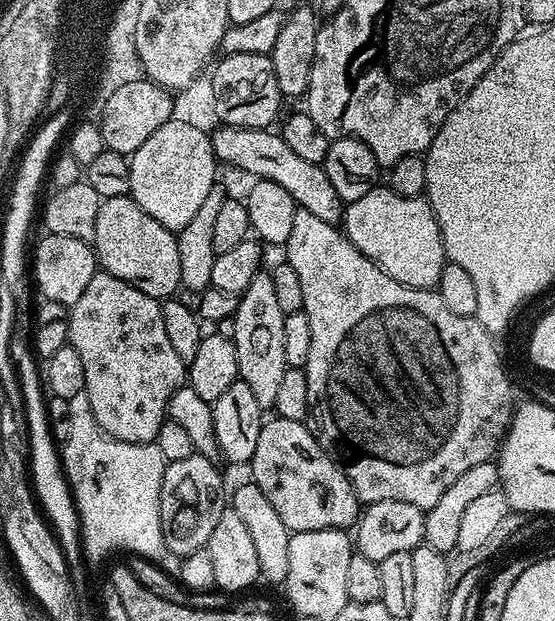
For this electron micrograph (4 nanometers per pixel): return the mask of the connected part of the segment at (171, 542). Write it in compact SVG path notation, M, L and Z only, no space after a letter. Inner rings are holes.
M191 454L186 460L174 460L164 467L162 488L160 489L160 523L164 533L164 544L170 555L185 556L198 549L207 547L210 532L214 532L214 524L218 524L221 514L226 509L226 502L220 499L220 474L216 471L217 463L203 454Z

